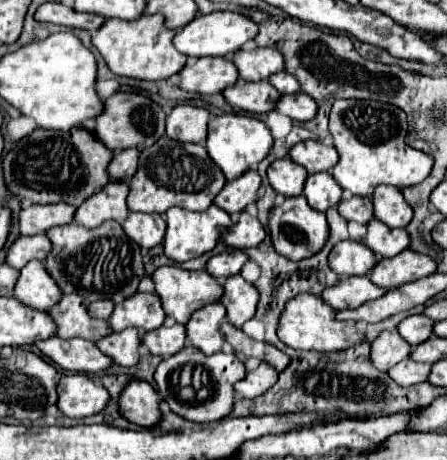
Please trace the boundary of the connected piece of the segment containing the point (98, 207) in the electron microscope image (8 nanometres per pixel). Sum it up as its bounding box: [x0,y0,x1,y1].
[74,181,128,229]

